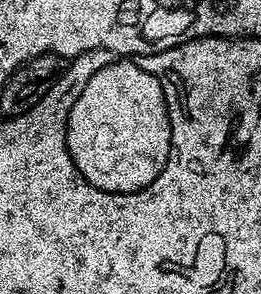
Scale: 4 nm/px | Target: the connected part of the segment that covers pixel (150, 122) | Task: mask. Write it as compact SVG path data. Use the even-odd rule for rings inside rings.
M117 58L112 62L114 64L102 63L97 72L91 74L91 82L83 86L79 98L75 98L75 106L71 106L65 120L65 141L79 174L83 174L91 186L104 192L137 192L161 173L169 157L169 111L165 105L163 86L156 76L129 58Z

